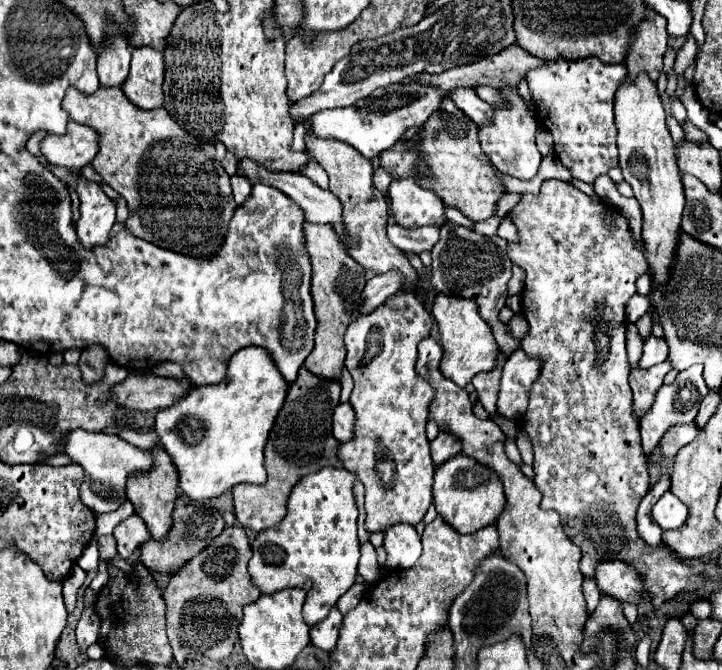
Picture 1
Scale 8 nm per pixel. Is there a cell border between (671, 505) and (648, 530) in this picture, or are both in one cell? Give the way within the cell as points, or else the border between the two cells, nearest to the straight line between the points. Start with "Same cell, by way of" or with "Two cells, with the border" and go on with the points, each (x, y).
Two cells, with the border (664, 531), (653, 520), (650, 513), (657, 500), (666, 491), (670, 491)

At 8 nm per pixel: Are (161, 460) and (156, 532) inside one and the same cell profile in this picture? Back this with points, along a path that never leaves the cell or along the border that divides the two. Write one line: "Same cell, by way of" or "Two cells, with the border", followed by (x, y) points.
Same cell, by way of (150, 520)

